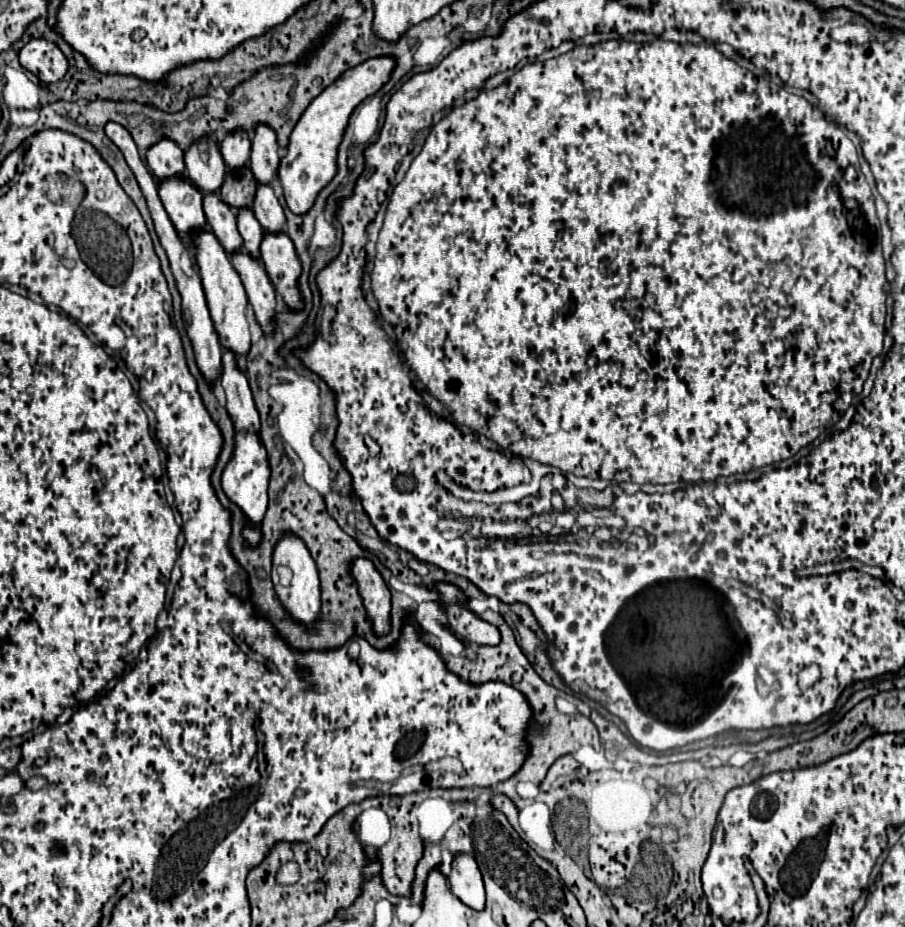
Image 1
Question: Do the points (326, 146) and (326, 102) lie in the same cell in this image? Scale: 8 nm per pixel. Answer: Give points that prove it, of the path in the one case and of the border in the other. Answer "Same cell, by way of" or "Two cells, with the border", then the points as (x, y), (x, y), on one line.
Same cell, by way of (325, 124)

